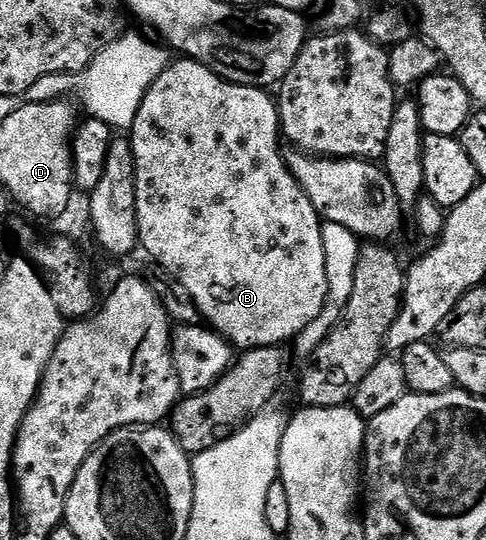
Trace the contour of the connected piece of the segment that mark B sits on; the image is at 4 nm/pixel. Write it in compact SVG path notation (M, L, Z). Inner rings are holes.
M179 57L165 69L165 73L161 73L161 77L157 77L157 81L153 81L149 93L145 93L145 101L141 101L141 109L137 109L133 125L129 128L135 158L135 212L142 250L147 250L163 266L160 268L186 289L211 330L222 335L235 349L277 347L286 344L286 339L287 342L294 340L321 313L329 293L323 244L324 224L313 209L309 197L305 197L301 185L288 169L284 152L279 152L279 109L276 100L267 95L270 94L262 87L242 87L239 83L230 83L210 71L203 63Z

